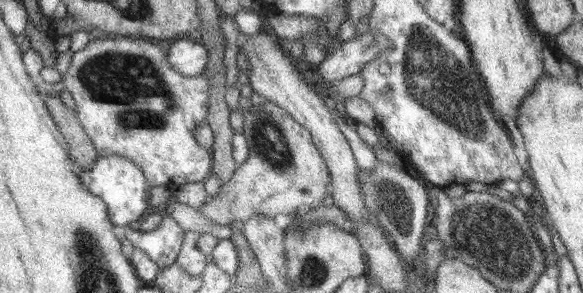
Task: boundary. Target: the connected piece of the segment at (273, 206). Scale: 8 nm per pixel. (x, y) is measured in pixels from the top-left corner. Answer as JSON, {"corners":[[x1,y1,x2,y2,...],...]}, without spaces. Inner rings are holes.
{"corners":[[265,100,263,105,253,105,244,110,243,115,243,134,249,140,250,157,237,165,235,173,221,186,216,197,208,197,205,200,199,209,203,218,211,220,213,224,229,226,234,223,245,223,253,216,274,218,279,214,286,216,295,214,302,207,313,208,317,201,323,201,327,197,330,170,322,158,322,152,314,143,311,132,293,119,287,111,271,101]]}

